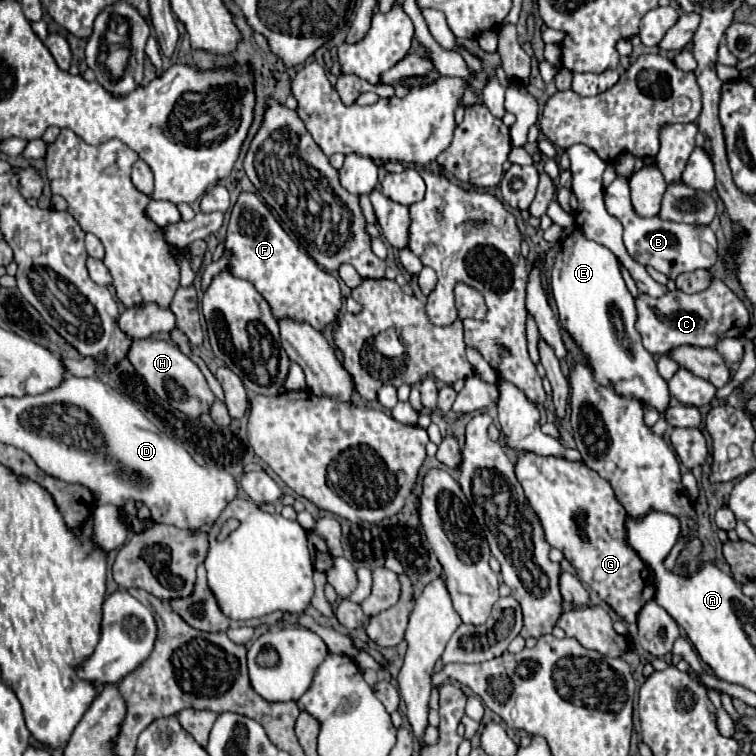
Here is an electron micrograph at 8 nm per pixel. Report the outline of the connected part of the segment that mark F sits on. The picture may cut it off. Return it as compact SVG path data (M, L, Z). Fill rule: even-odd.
M240 193L232 207L226 249L232 251L230 269L236 277L248 279L268 301L276 319L290 317L306 321L314 329L332 323L342 307L340 285L334 275L324 271L306 251L302 251L280 227L266 203L254 193Z

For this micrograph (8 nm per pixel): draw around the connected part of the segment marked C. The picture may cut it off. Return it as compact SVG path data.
M714 279L708 289L694 295L686 295L678 289L656 299L650 295L638 295L636 309L636 329L642 335L644 347L652 355L666 355L680 345L716 347L718 341L726 337L740 337L750 327L750 313L746 305L720 279Z

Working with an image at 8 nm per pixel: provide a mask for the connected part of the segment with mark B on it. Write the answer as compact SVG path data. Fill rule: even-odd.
M616 177L604 189L604 201L610 215L620 219L624 227L624 245L628 253L640 263L650 265L656 271L664 273L668 279L676 279L680 273L694 271L694 269L710 269L716 259L716 235L706 225L688 225L688 223L674 223L656 217L640 217L630 201L630 185L628 177Z

